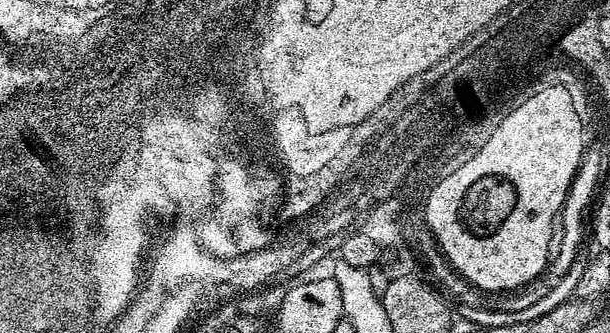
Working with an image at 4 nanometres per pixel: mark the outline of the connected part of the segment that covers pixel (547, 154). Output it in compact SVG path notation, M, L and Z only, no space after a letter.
M541 91L540 94L535 94L534 99L526 102L525 108L518 109L514 116L510 117L505 125L502 125L498 132L493 135L493 140L488 140L488 146L486 146L483 155L471 158L471 163L462 166L461 172L457 172L453 177L444 180L442 187L436 189L436 192L430 193L430 219L434 224L435 236L438 240L444 241L449 255L460 265L462 277L471 280L477 287L481 288L480 290L485 292L504 292L520 289L522 284L528 284L530 280L545 271L551 260L551 245L555 240L555 221L562 211L566 196L569 195L571 178L576 176L579 161L587 147L586 132L585 120L580 124L575 123L573 107L567 106L567 97L565 97L564 91Z

